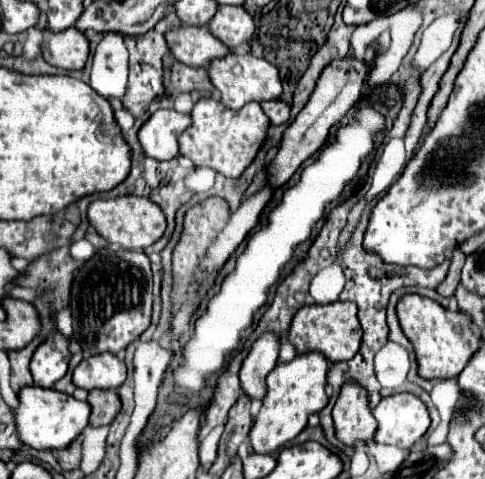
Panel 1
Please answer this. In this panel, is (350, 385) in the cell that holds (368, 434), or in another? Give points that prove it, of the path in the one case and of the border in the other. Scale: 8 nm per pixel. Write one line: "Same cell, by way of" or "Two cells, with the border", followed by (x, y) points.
Same cell, by way of (357, 404)

